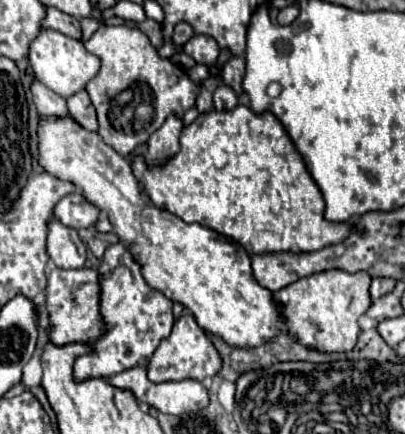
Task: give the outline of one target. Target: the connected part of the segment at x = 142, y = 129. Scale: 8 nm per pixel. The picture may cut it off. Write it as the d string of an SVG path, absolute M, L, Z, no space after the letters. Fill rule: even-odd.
M102 24L84 46L102 60L100 72L86 84L86 92L98 112L98 134L118 154L130 156L140 144L148 142L154 128L158 130L170 114L182 116L196 104L196 84L192 84L190 78L170 60L160 58L156 48L150 44L150 38L138 28ZM144 102L150 102L152 106L152 120L138 126L136 108Z

